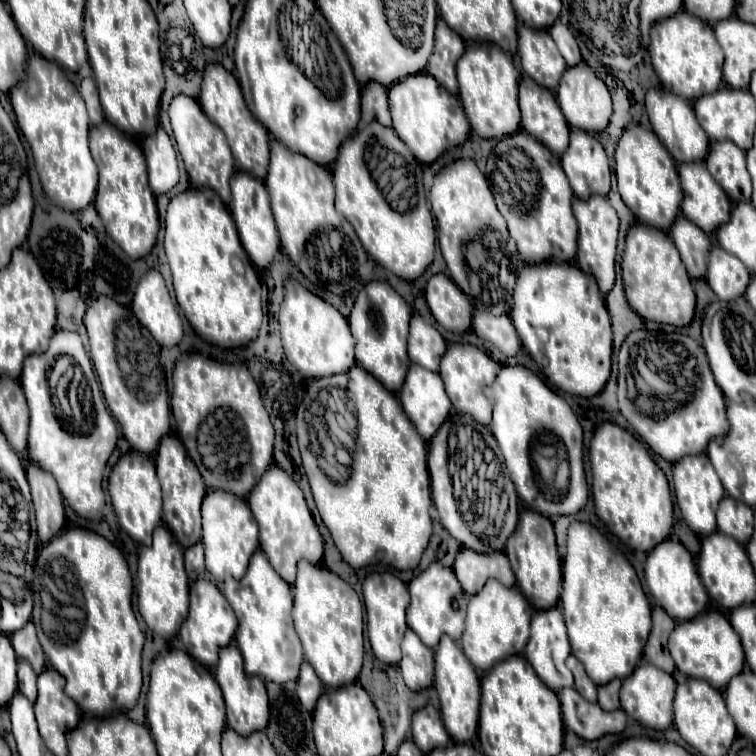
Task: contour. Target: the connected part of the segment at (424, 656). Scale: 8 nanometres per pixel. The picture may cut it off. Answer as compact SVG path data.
M407 628L403 640L401 640L403 658L399 662L399 668L403 672L405 684L411 690L429 688L433 682L433 648L425 648L421 644L421 638Z

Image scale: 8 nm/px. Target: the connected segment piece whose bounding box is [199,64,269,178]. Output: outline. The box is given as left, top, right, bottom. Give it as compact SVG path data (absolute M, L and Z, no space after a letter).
M207 64L205 72L203 72L199 104L201 104L203 112L209 116L209 120L215 122L225 132L237 166L253 176L263 178L267 174L267 166L269 166L269 132L249 112L237 78L229 70L225 70L221 64Z

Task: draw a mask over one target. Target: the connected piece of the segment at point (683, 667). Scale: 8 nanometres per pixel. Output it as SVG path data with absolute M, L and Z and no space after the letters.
M709 610L703 612L701 616L695 616L693 620L679 622L669 636L669 652L679 672L691 678L707 680L717 690L725 690L729 680L743 668L741 640L737 632L733 632L729 620L717 610Z

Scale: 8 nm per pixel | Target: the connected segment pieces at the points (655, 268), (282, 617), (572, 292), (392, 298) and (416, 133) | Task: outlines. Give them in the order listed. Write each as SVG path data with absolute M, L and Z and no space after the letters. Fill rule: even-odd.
M635 222L627 230L625 250L621 256L621 274L625 282L625 296L631 308L645 320L687 326L695 312L695 292L685 264L679 258L677 246L667 232Z
M257 550L253 560L249 560L247 574L241 580L233 580L233 576L229 576L229 580L223 580L221 590L239 622L235 642L245 658L245 670L277 684L297 680L299 666L303 662L303 648L301 640L297 640L297 632L293 632L293 590L271 568L265 552Z
M549 260L543 266L541 274L535 274L535 278L521 280L521 274L517 274L511 320L523 346L553 386L575 396L595 396L601 392L611 374L613 334L605 300L601 292L597 292L597 280L593 280L593 276L585 276L585 272L581 272L575 264L557 264L557 260ZM539 328L549 330L545 348L535 332Z
M373 280L361 288L357 294L355 304L349 314L351 334L355 338L355 360L361 368L373 374L389 392L399 392L401 384L405 382L407 368L411 364L407 356L407 334L409 334L409 320L411 308L407 302L391 288L385 280Z
M417 72L417 76L407 76L393 84L389 88L389 110L395 132L423 164L433 162L447 148L463 144L469 134L469 122L465 120L459 98L441 88L441 84L437 84L427 72Z

